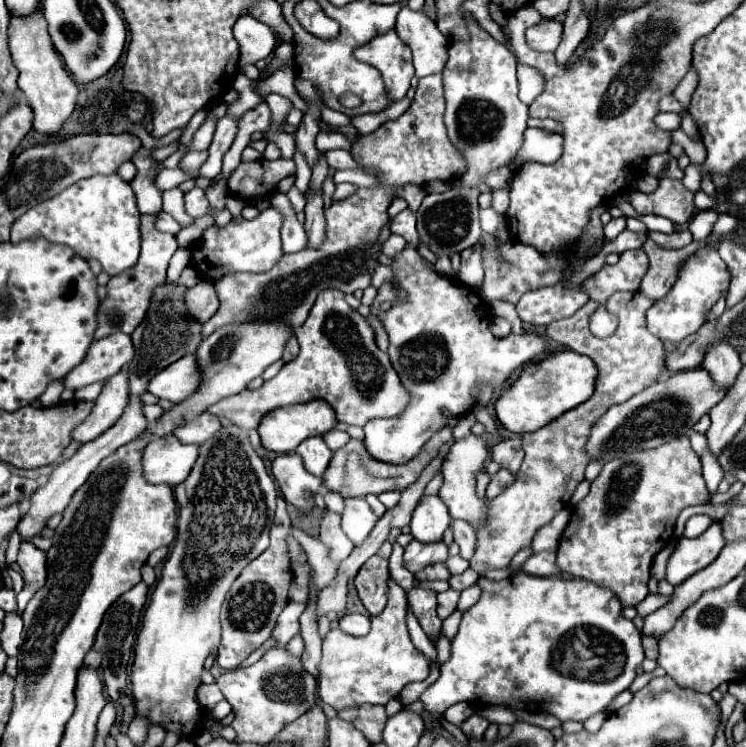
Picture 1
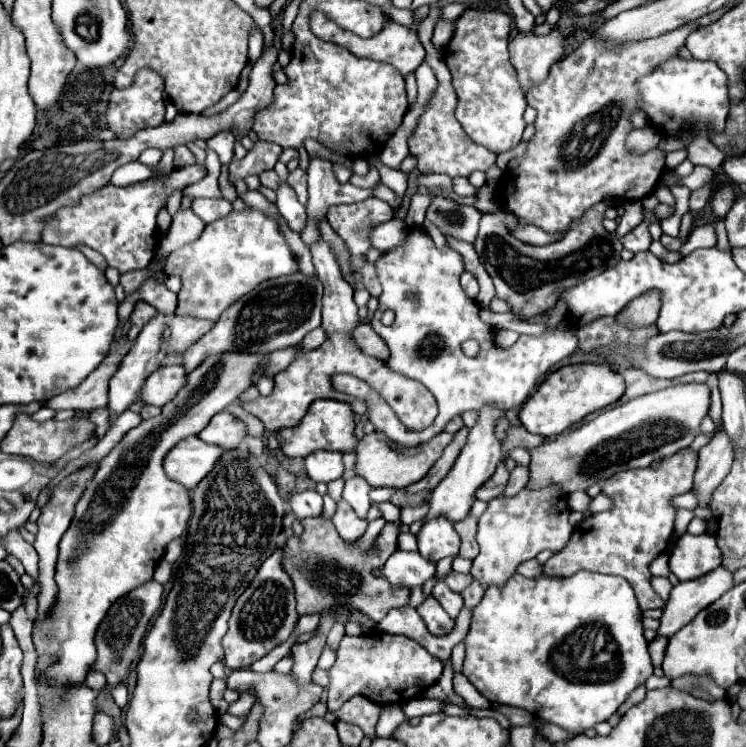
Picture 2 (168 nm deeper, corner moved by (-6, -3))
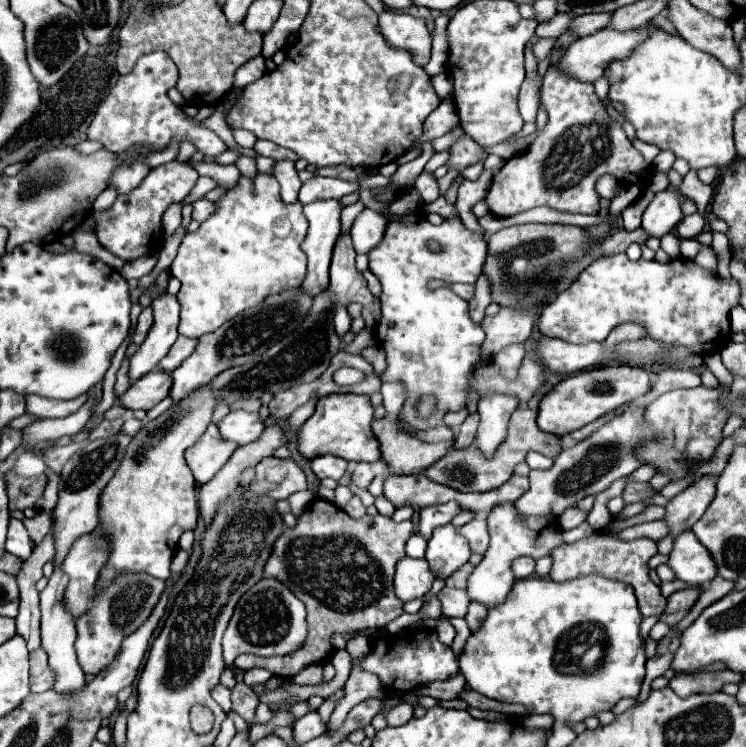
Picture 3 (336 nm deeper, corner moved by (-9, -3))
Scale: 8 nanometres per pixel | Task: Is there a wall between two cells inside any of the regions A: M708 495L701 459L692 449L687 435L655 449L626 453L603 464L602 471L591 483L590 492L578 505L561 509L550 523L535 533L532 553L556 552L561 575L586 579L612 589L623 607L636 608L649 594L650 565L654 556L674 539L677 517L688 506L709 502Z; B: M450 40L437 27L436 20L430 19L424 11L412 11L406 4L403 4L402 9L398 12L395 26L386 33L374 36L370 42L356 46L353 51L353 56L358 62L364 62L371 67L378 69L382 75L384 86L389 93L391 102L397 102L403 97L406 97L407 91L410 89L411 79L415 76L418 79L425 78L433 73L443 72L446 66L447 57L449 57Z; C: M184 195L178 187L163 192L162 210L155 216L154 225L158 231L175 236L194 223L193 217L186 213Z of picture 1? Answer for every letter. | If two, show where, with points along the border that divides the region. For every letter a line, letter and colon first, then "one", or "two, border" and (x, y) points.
A: two, border (571, 508), (569, 520), (559, 536), (558, 546), (555, 551)
B: two, border (395, 27), (399, 38), (411, 50), (412, 66), (415, 75)
C: two, border (162, 210), (168, 213), (182, 228)

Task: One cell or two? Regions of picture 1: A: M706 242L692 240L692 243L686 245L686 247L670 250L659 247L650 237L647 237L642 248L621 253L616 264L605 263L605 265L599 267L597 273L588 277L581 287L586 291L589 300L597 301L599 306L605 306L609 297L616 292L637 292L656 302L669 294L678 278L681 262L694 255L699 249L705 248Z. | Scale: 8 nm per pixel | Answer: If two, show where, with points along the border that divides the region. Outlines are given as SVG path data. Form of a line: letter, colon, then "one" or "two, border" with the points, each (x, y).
A: two, border (640, 248), (648, 258), (648, 267), (641, 278), (636, 289), (637, 291)

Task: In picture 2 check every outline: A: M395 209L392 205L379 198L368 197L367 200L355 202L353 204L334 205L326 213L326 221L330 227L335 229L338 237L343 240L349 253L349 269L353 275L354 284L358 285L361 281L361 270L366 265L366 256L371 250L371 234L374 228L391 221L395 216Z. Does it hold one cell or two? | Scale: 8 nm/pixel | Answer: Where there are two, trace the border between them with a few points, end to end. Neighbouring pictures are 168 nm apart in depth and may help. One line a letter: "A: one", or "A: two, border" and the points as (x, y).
A: one

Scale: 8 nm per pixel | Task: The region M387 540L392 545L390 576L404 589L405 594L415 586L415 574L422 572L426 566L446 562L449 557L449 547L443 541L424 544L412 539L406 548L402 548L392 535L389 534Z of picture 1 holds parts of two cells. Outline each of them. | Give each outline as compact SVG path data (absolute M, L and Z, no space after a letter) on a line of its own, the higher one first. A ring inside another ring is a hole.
M389 534L387 540L392 545L392 553L389 558L390 576L395 583L398 583L404 589L405 594L407 594L415 586L415 574L410 573L404 567L404 548L399 545L397 539Z
M412 539L404 548L403 564L410 573L418 574L426 566L438 562L446 562L449 557L449 547L443 542L424 544Z

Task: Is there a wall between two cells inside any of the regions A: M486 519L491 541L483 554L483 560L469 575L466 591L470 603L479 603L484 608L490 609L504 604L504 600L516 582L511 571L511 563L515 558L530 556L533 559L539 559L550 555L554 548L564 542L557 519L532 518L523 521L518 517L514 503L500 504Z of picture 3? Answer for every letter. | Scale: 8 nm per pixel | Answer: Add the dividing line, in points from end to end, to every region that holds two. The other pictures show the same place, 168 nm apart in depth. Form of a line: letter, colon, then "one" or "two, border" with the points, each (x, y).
A: one

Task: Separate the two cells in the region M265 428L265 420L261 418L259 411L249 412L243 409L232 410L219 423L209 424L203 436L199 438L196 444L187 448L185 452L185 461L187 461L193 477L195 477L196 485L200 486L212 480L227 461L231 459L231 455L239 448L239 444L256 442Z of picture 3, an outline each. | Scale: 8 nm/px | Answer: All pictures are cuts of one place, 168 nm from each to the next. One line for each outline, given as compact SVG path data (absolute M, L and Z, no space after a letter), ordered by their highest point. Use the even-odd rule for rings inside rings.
M243 409L228 412L216 426L226 440L235 441L237 444L256 442L266 428L259 411L249 412Z
M209 424L203 436L185 452L185 461L195 477L196 485L212 480L237 448L239 444L226 440L216 424Z

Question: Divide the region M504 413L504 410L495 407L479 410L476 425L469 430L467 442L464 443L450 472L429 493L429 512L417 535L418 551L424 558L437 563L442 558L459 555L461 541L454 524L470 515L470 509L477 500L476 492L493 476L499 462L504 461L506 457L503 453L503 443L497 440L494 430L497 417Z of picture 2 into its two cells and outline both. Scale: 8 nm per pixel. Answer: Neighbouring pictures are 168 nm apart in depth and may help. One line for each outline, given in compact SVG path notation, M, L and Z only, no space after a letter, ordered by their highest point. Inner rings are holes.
M484 407L478 413L476 425L469 430L467 442L464 443L462 451L448 475L443 478L429 493L429 512L426 519L437 516L445 516L451 522L458 522L470 515L470 509L476 499L476 492L479 491L485 481L493 476L499 462L506 457L503 453L503 443L495 436L494 425L497 417L504 415L505 411L495 407Z
M445 516L424 519L417 535L420 554L434 563L442 558L459 555L461 541L454 524Z

